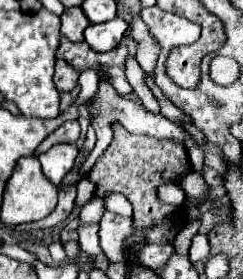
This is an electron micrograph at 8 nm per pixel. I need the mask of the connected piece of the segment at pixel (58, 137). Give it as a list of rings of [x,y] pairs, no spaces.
[[[66,121],[64,125],[60,125],[52,135],[48,135],[36,149],[34,155],[40,155],[44,153],[46,149],[50,149],[52,145],[58,145],[58,143],[76,143],[80,139],[80,123],[78,121]]]

